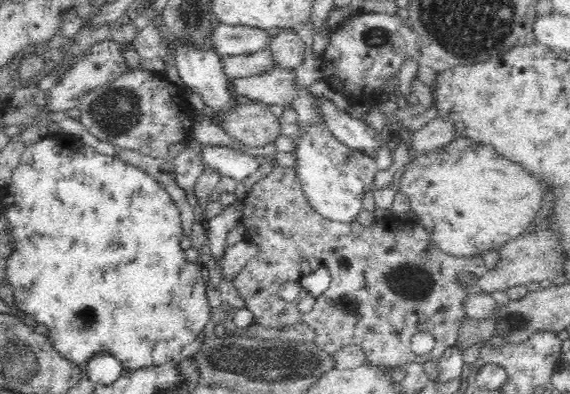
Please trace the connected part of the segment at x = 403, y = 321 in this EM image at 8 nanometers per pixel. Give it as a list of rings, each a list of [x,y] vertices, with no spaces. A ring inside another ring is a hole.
[[[281,165],[275,166],[274,169],[265,175],[262,179],[257,181],[251,189],[248,191],[246,197],[242,200],[244,204],[243,216],[241,217],[241,222],[245,225],[246,228],[246,241],[250,241],[258,246],[258,251],[254,257],[251,257],[245,264],[245,266],[238,272],[237,276],[234,278],[234,287],[238,290],[238,293],[243,297],[245,301],[246,308],[251,310],[254,314],[254,320],[257,324],[264,326],[265,328],[277,328],[277,329],[286,329],[293,324],[297,324],[301,320],[303,313],[297,309],[299,306],[299,301],[303,300],[307,296],[308,292],[305,289],[301,289],[297,298],[292,302],[285,302],[279,297],[279,286],[285,284],[285,282],[298,282],[301,283],[301,278],[305,278],[301,269],[301,262],[307,260],[310,265],[311,272],[317,272],[317,268],[321,266],[327,266],[329,274],[331,274],[331,283],[329,288],[318,296],[315,300],[314,305],[311,310],[311,326],[316,333],[314,342],[321,349],[324,350],[327,354],[335,354],[341,347],[347,345],[357,345],[365,351],[367,362],[373,367],[383,367],[386,369],[392,370],[396,367],[405,367],[407,364],[423,364],[427,361],[437,361],[441,358],[441,355],[447,348],[455,346],[458,342],[458,336],[460,335],[461,325],[463,320],[469,317],[464,309],[463,303],[467,298],[469,290],[465,289],[465,285],[462,285],[458,282],[458,277],[462,272],[473,272],[475,277],[481,277],[485,275],[488,271],[487,266],[481,256],[469,256],[469,257],[456,257],[446,252],[443,252],[432,240],[431,233],[428,232],[428,229],[425,228],[419,222],[411,222],[405,220],[402,216],[399,215],[389,215],[385,216],[384,219],[376,220],[375,223],[369,224],[367,227],[359,224],[357,221],[352,223],[340,223],[327,219],[321,216],[307,200],[305,193],[303,192],[300,180],[298,179],[298,173],[296,168],[293,167],[282,167]],[[417,332],[431,332],[432,337],[434,338],[434,348],[433,350],[426,355],[417,355],[411,349],[411,338],[417,334]]]

